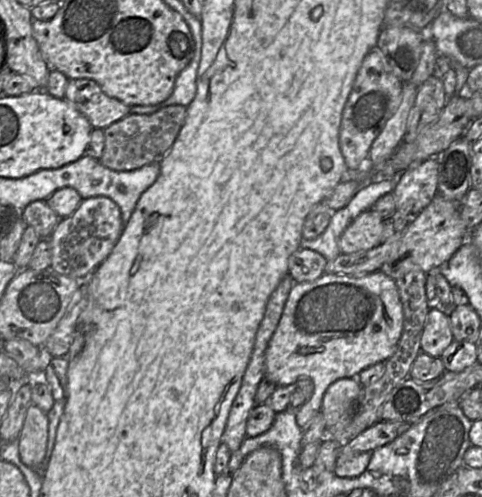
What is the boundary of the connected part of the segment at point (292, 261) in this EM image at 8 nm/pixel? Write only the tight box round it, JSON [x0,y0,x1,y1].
[288,248,328,283]

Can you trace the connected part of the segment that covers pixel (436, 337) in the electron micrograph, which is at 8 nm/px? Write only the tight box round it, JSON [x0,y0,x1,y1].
[421,306,454,357]

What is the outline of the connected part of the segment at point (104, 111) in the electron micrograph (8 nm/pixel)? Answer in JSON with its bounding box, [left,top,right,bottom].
[65,79,131,129]

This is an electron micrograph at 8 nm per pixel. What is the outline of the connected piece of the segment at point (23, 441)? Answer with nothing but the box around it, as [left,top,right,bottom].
[19,403,49,467]

